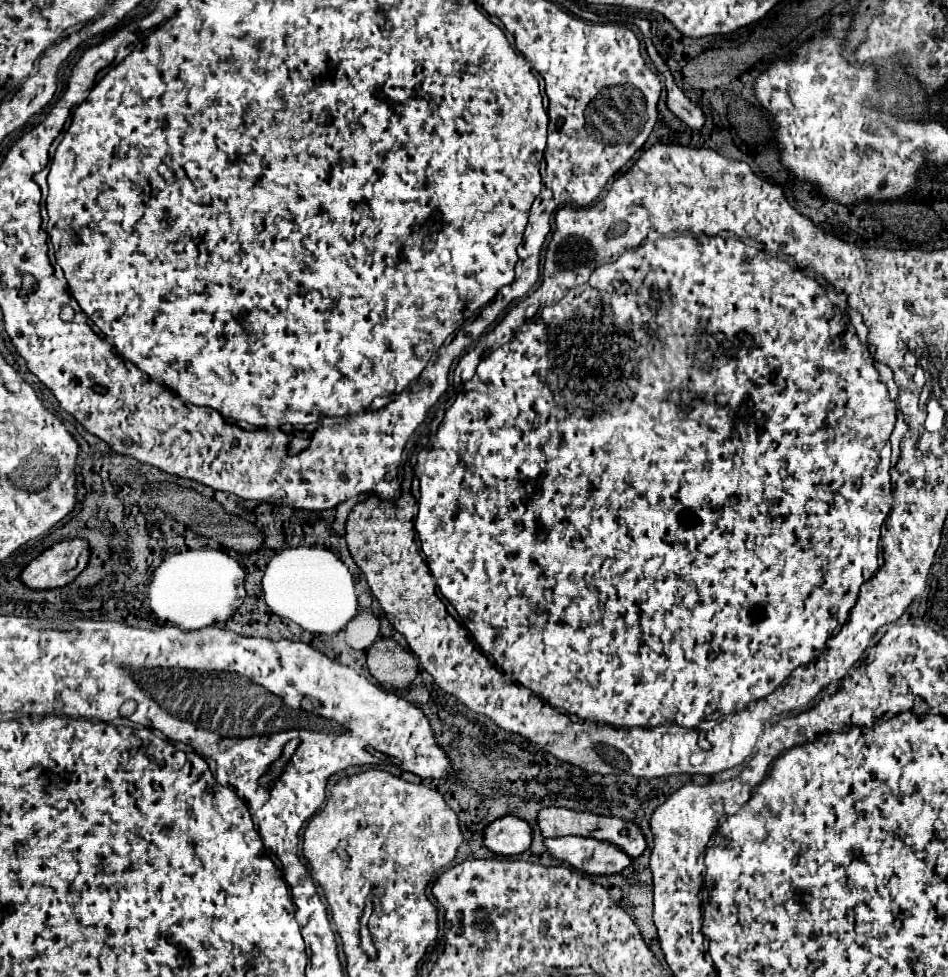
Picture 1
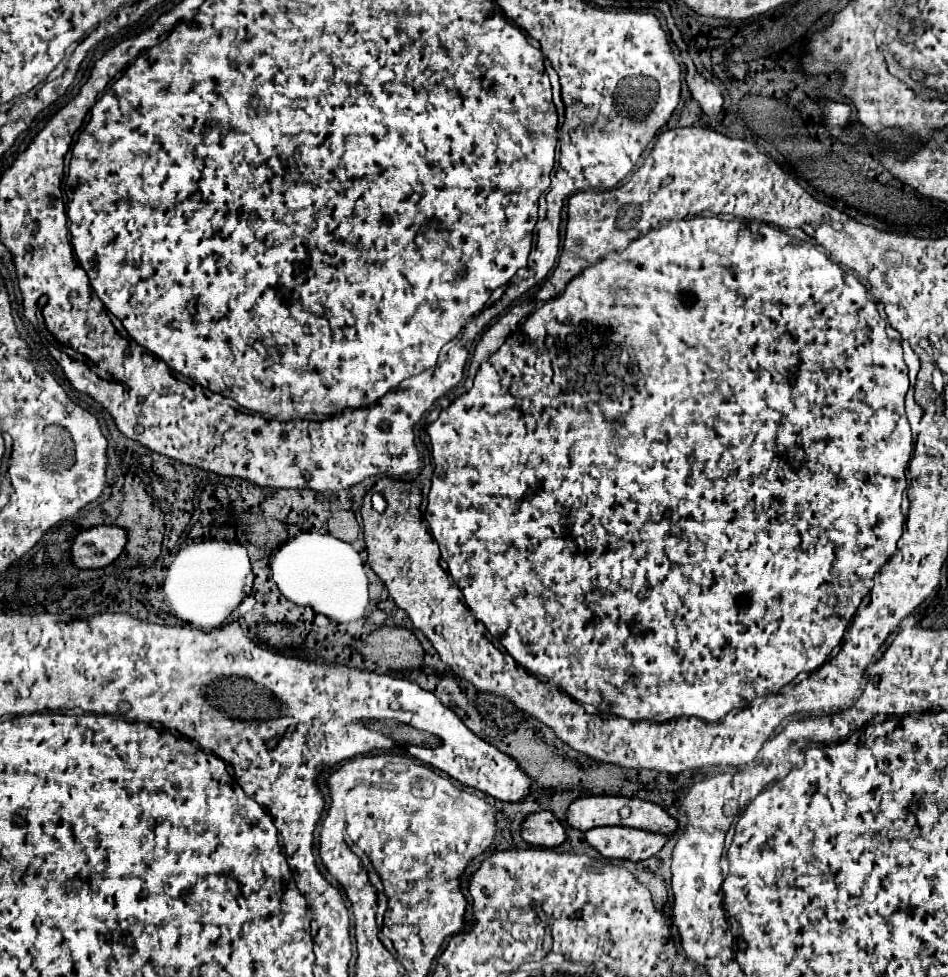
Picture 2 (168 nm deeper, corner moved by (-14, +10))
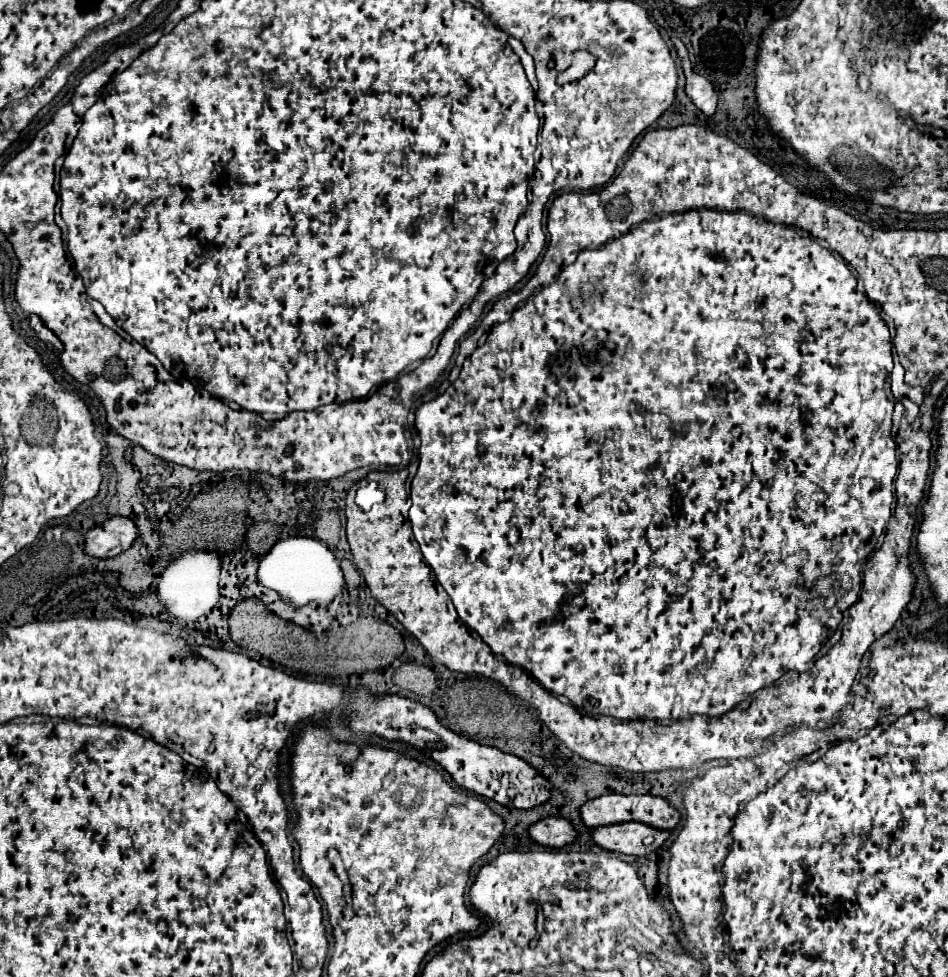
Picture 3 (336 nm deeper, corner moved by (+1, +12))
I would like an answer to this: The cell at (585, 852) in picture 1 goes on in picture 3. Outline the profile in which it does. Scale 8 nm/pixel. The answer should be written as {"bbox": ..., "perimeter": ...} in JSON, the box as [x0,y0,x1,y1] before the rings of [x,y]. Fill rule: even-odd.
{"bbox":[590,822,668,856],"perimeter":[[[620,822],[620,824],[600,826],[590,830],[590,838],[600,848],[606,848],[612,852],[620,852],[628,856],[646,856],[648,852],[662,846],[662,842],[668,838],[668,832],[650,828],[642,822]],[[646,836],[654,838],[650,846],[642,844]]]}

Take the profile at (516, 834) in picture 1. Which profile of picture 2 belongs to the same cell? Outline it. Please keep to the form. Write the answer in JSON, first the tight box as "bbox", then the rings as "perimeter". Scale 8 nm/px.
{"bbox":[523,812,567,848],"perimeter":[[[537,812],[525,818],[523,838],[533,846],[553,848],[567,840],[567,832],[551,812]]]}

